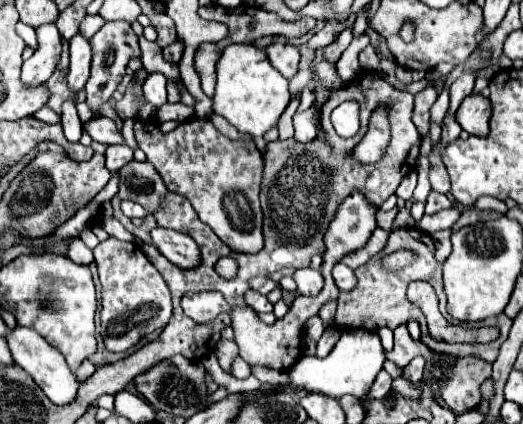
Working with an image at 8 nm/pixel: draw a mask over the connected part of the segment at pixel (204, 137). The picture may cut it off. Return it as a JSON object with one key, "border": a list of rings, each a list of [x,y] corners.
{"border":[[[134,117],[134,133],[138,139],[138,147],[146,153],[146,161],[154,165],[154,169],[160,173],[162,181],[172,193],[178,193],[186,197],[192,207],[196,209],[200,221],[210,225],[210,229],[234,251],[242,253],[256,253],[262,249],[262,209],[258,201],[260,193],[260,181],[262,181],[262,155],[256,149],[252,141],[232,141],[224,137],[210,119],[198,119],[186,121],[178,125],[176,129],[162,133],[160,121],[142,121],[140,117]]]}

